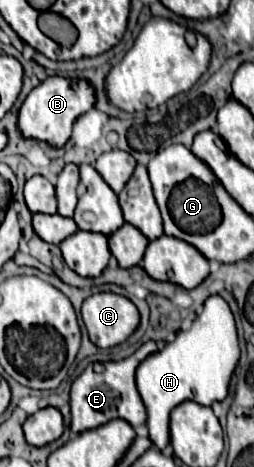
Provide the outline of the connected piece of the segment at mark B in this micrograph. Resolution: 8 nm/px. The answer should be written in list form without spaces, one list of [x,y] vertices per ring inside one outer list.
[[[48,76],[24,100],[18,116],[18,128],[26,138],[36,138],[52,146],[64,146],[72,134],[72,124],[76,122],[76,118],[88,112],[94,104],[96,104],[96,94],[94,94],[94,86],[88,80]]]

